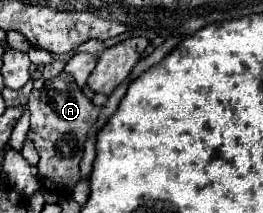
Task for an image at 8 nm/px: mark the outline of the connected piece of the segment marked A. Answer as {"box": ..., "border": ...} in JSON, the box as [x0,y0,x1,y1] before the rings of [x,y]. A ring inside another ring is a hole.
{"box":[28,71,102,197],"border":[[[62,71],[58,77],[48,79],[40,91],[32,91],[28,99],[30,109],[30,133],[28,137],[34,141],[34,147],[40,155],[38,163],[38,179],[44,185],[44,189],[52,189],[52,193],[60,197],[70,197],[76,183],[80,181],[78,175],[78,163],[84,155],[84,143],[92,129],[92,125],[98,121],[98,115],[102,113],[102,107],[94,105],[82,89],[76,85],[74,77],[66,71]]]}

